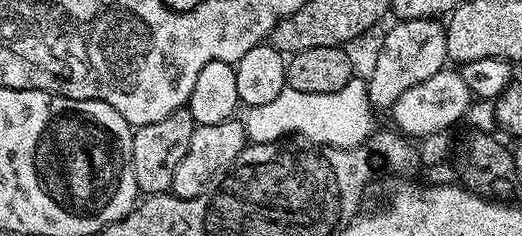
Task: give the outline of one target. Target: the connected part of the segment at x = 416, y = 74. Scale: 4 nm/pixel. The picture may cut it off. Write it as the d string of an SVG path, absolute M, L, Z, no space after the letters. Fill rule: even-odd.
M418 18L408 22L396 21L395 27L383 38L383 47L371 66L371 78L366 79L367 95L376 111L390 111L401 92L409 92L413 84L429 80L431 74L444 69L446 52L446 25L433 18Z

